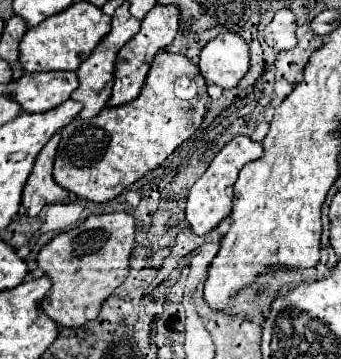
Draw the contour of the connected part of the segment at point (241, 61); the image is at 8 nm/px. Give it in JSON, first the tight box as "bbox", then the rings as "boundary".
{"bbox":[199,34,249,88],"boundary":[[[219,34],[199,54],[199,70],[207,84],[233,88],[249,70],[249,48],[237,34]]]}

